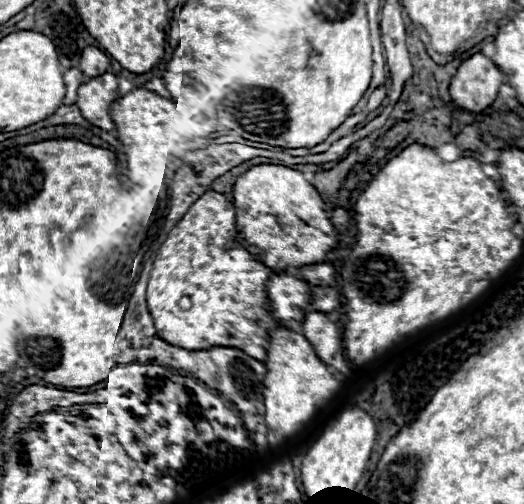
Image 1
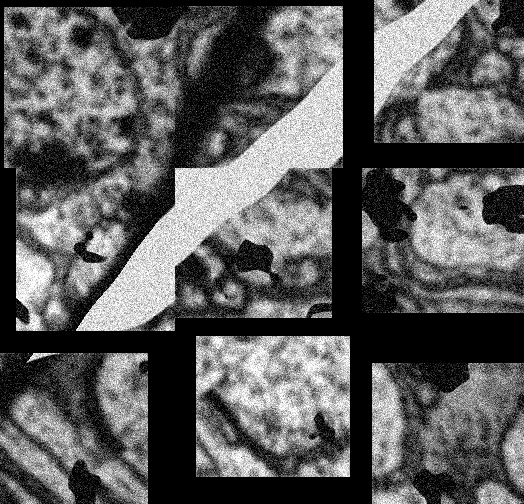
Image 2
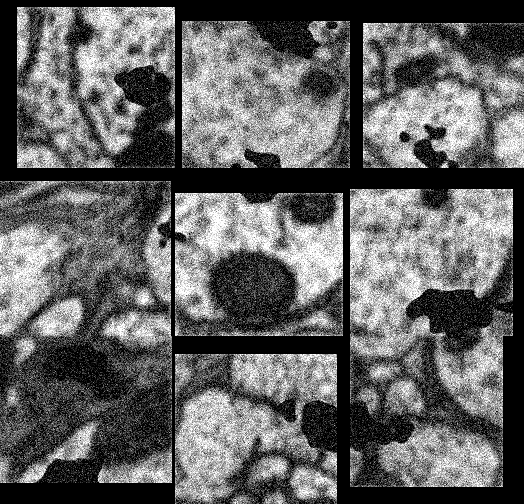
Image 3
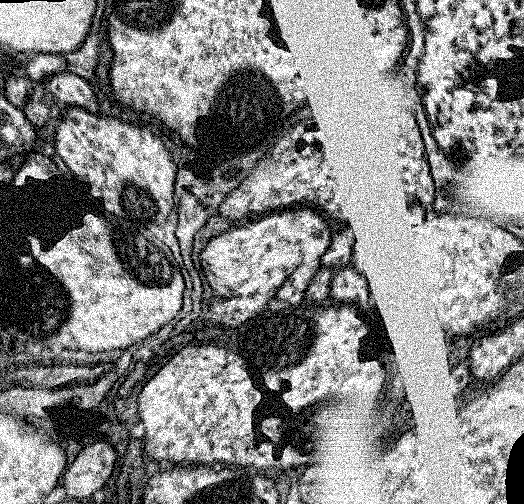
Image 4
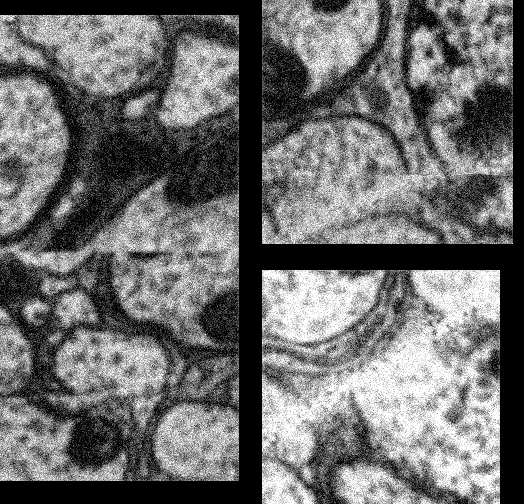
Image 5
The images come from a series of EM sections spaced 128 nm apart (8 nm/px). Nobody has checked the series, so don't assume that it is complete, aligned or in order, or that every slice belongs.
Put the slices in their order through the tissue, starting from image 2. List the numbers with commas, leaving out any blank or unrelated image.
2, 3, 5, 1, 4

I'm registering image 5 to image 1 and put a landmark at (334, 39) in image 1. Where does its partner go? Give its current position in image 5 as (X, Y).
(289, 311)

